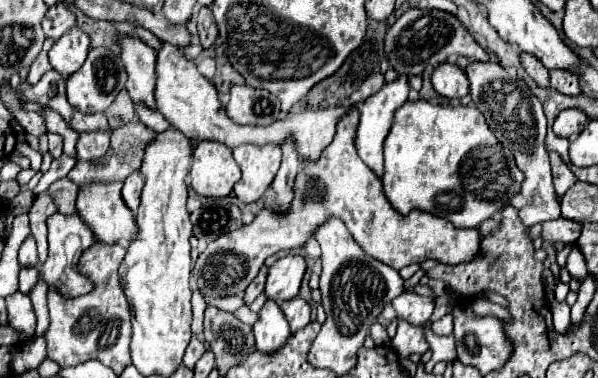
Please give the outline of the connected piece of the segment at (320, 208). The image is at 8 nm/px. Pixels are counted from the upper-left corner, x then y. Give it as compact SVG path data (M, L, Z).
M351 106L339 118L335 138L321 152L319 160L315 164L301 164L295 178L295 198L287 216L275 216L271 208L263 208L251 224L227 232L207 244L195 262L195 284L203 296L243 296L245 288L271 254L289 248L303 248L307 240L315 236L315 228L331 216L345 222L349 234L367 256L373 256L395 270L413 262L421 264L429 258L437 258L443 264L459 264L471 260L479 252L481 240L477 228L453 228L447 220L421 210L411 210L407 216L401 216L391 204L387 204L381 178L375 176L375 172L371 172L355 152L357 126L359 108Z

